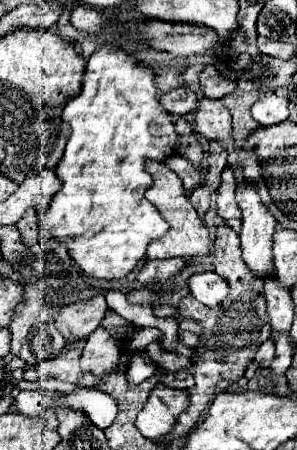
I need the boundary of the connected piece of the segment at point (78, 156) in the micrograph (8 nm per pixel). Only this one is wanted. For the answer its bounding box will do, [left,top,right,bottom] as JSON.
[40,41,178,279]

